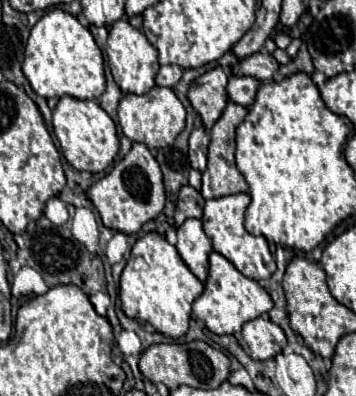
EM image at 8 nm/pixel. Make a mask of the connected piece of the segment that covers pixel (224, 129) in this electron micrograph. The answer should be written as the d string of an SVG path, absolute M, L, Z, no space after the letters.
M229 102L227 108L223 110L221 118L213 124L211 128L211 144L209 144L209 156L207 156L207 168L205 168L205 182L207 182L207 188L203 186L203 196L209 200L209 198L219 198L219 196L227 196L227 194L237 194L237 192L247 192L247 182L245 178L241 176L241 172L237 170L235 166L235 128L243 122L243 118L247 116L247 108L239 106L239 104L233 104Z

